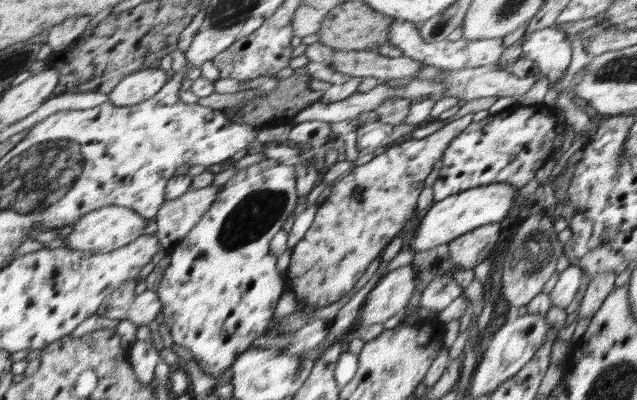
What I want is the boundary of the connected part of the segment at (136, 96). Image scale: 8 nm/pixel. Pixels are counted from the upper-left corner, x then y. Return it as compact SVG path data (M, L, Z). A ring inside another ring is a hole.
M143 69L124 77L109 93L116 106L137 105L151 99L169 80L170 74L163 69Z

